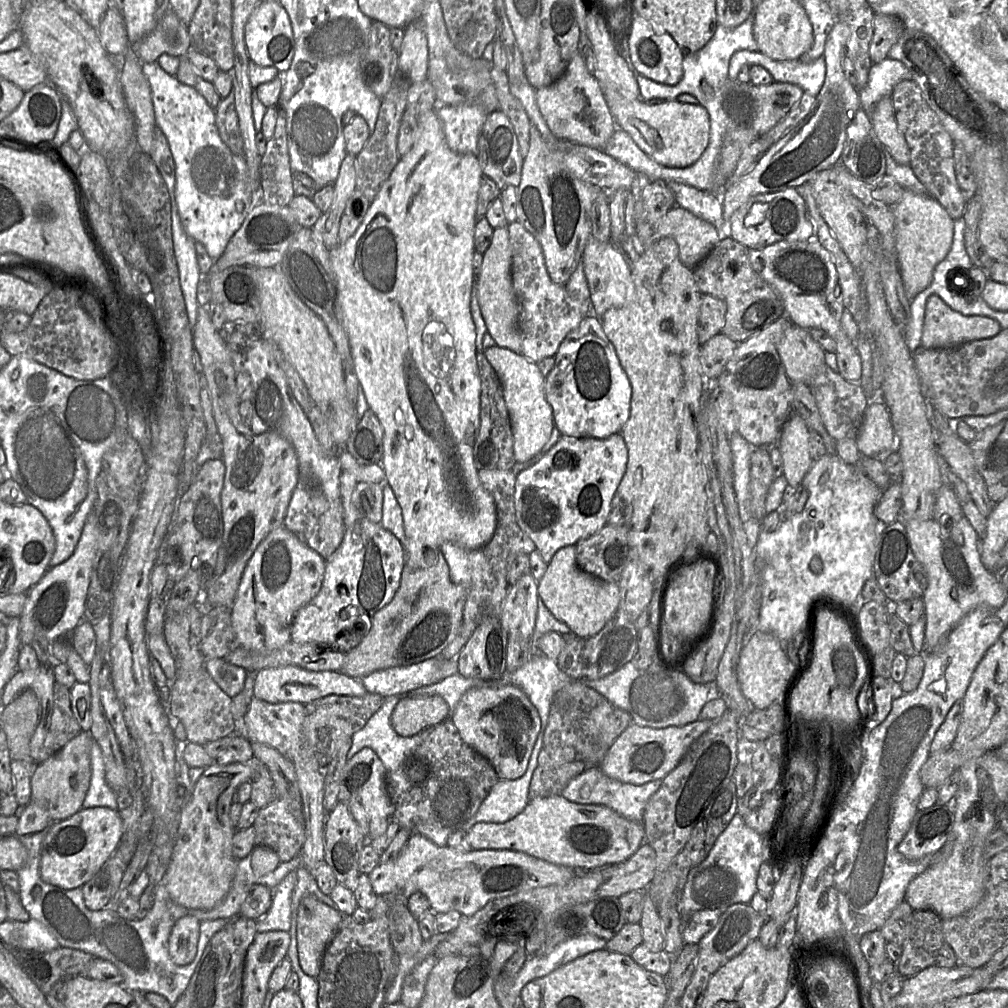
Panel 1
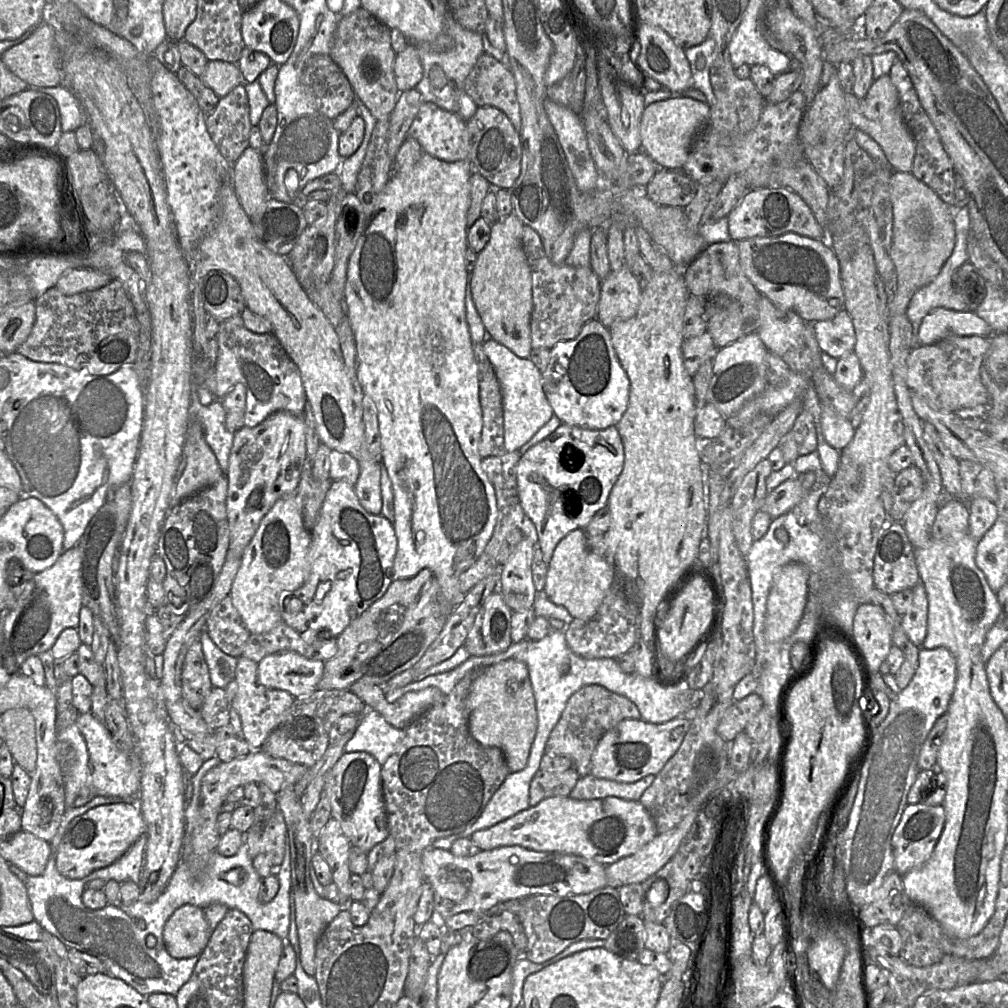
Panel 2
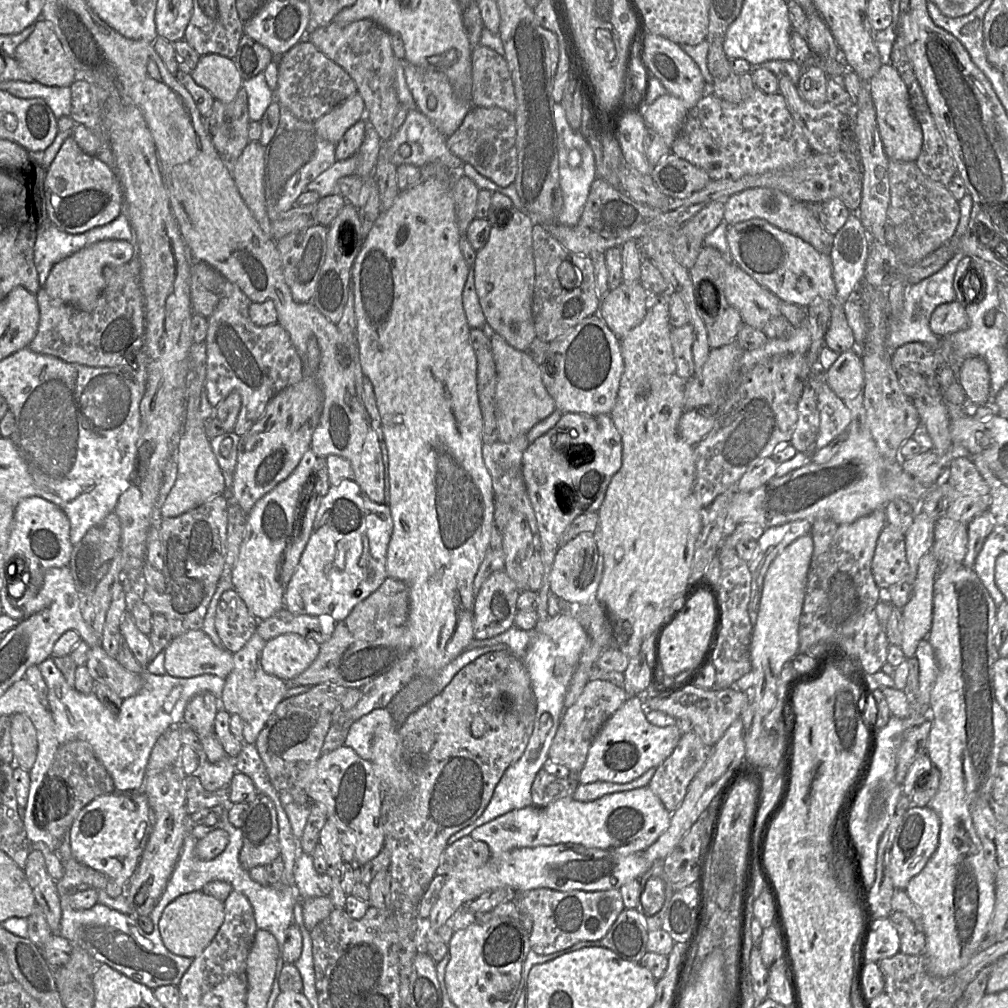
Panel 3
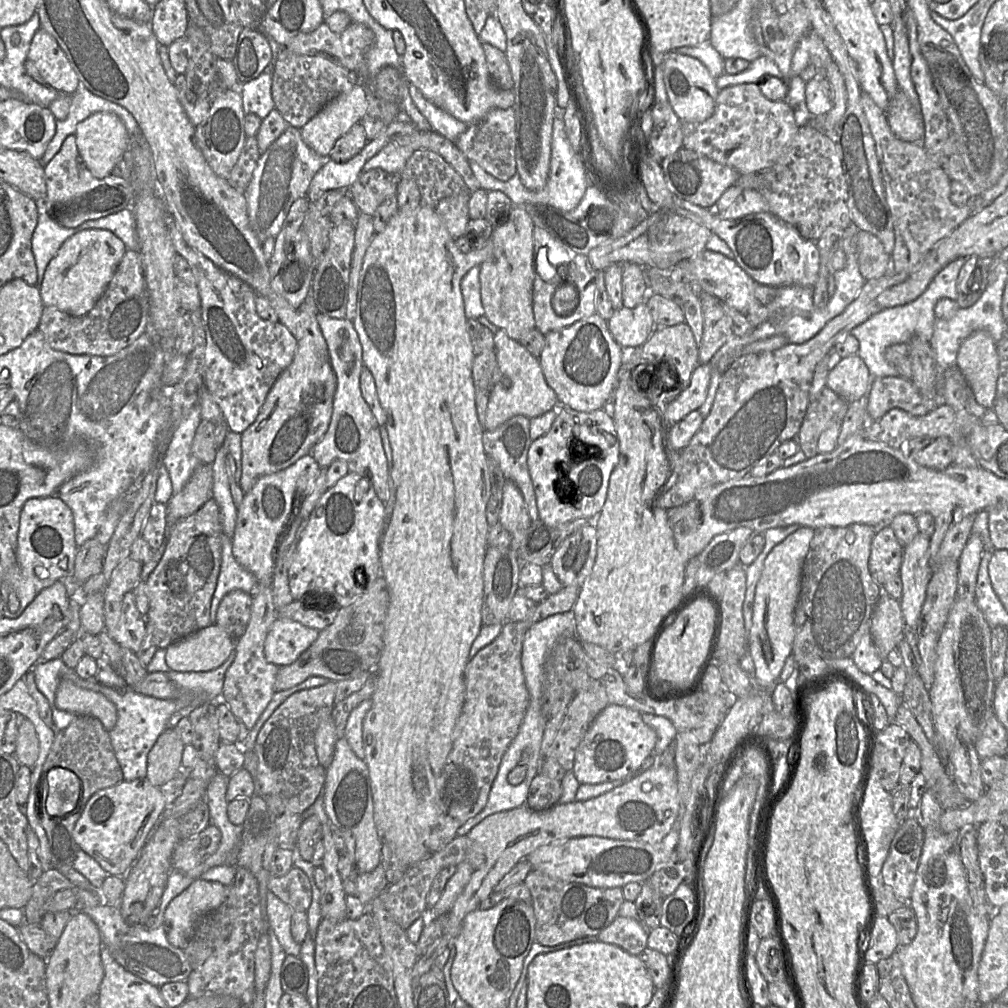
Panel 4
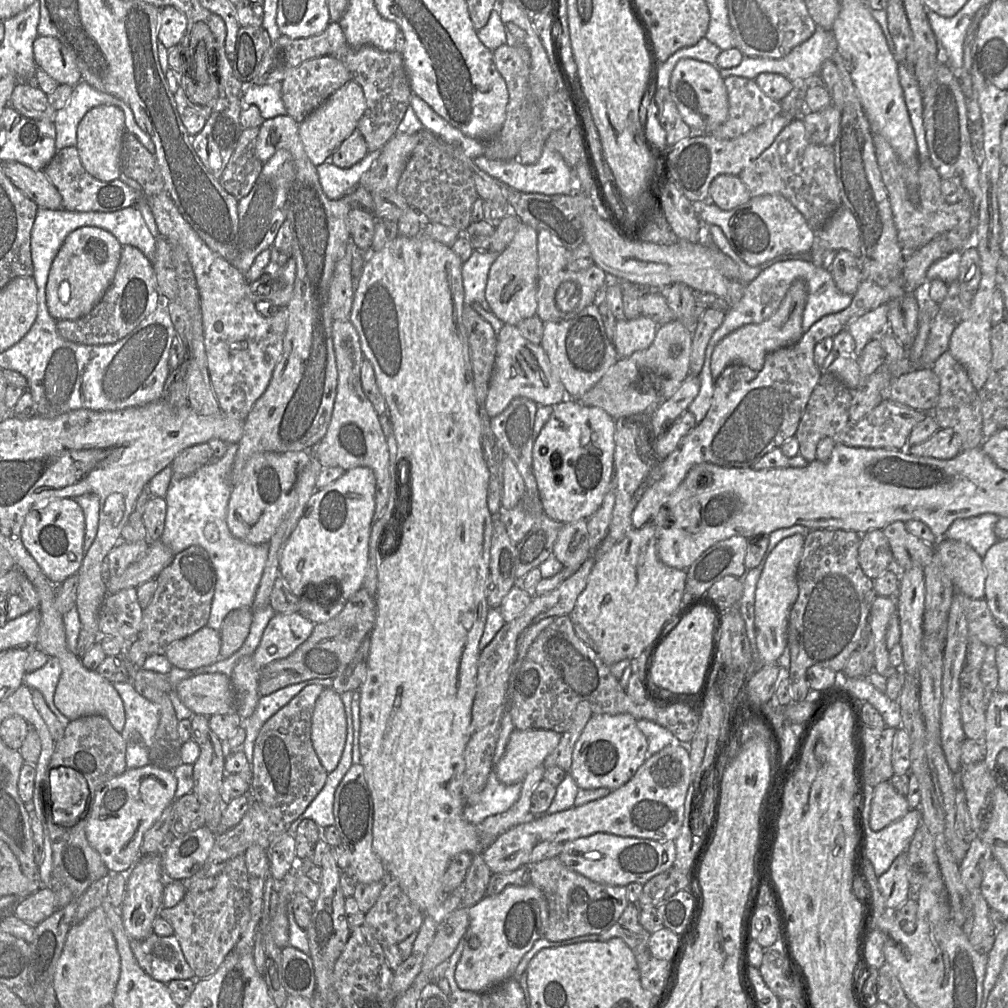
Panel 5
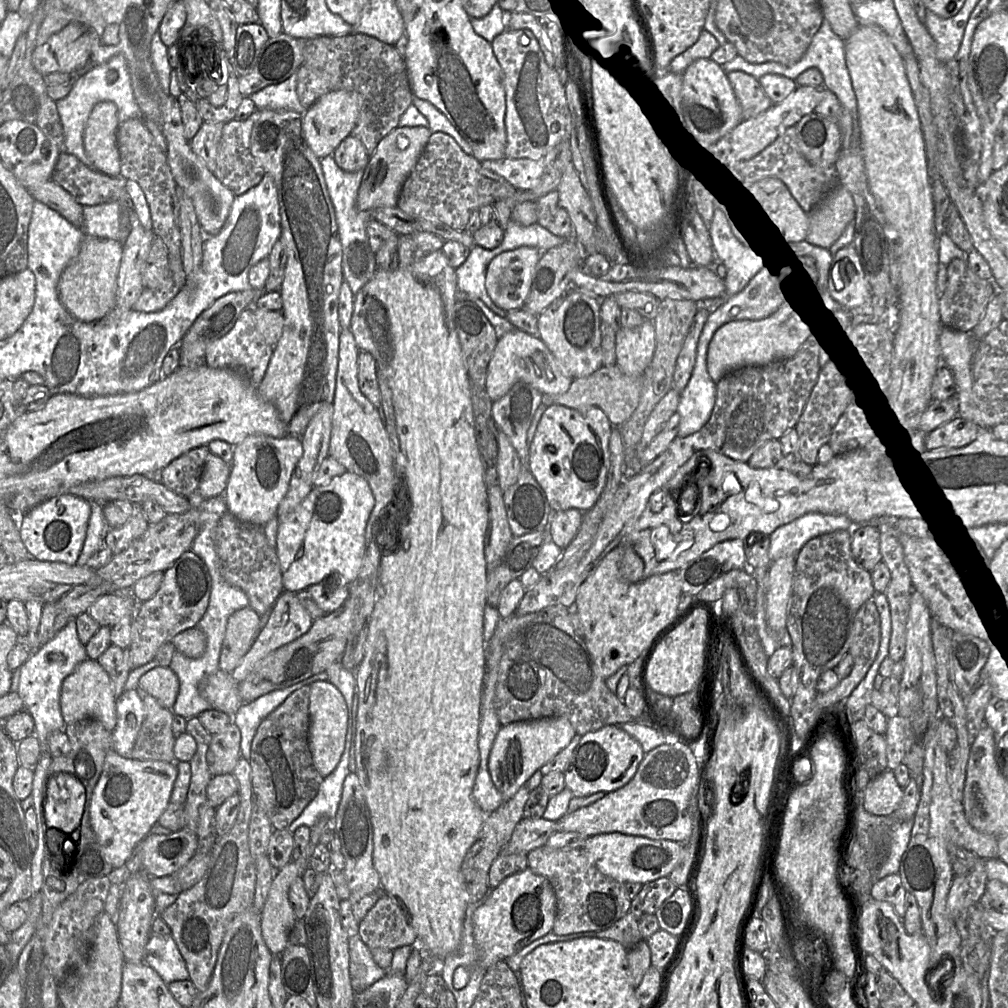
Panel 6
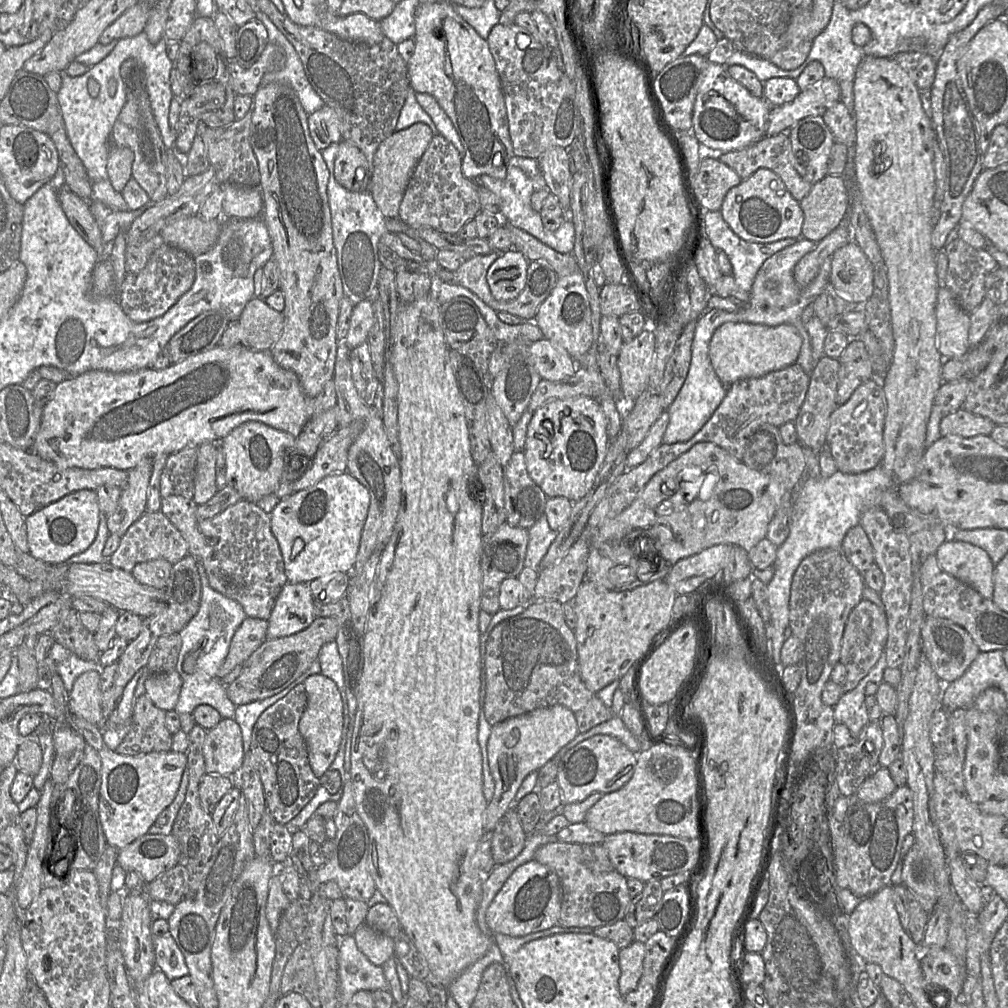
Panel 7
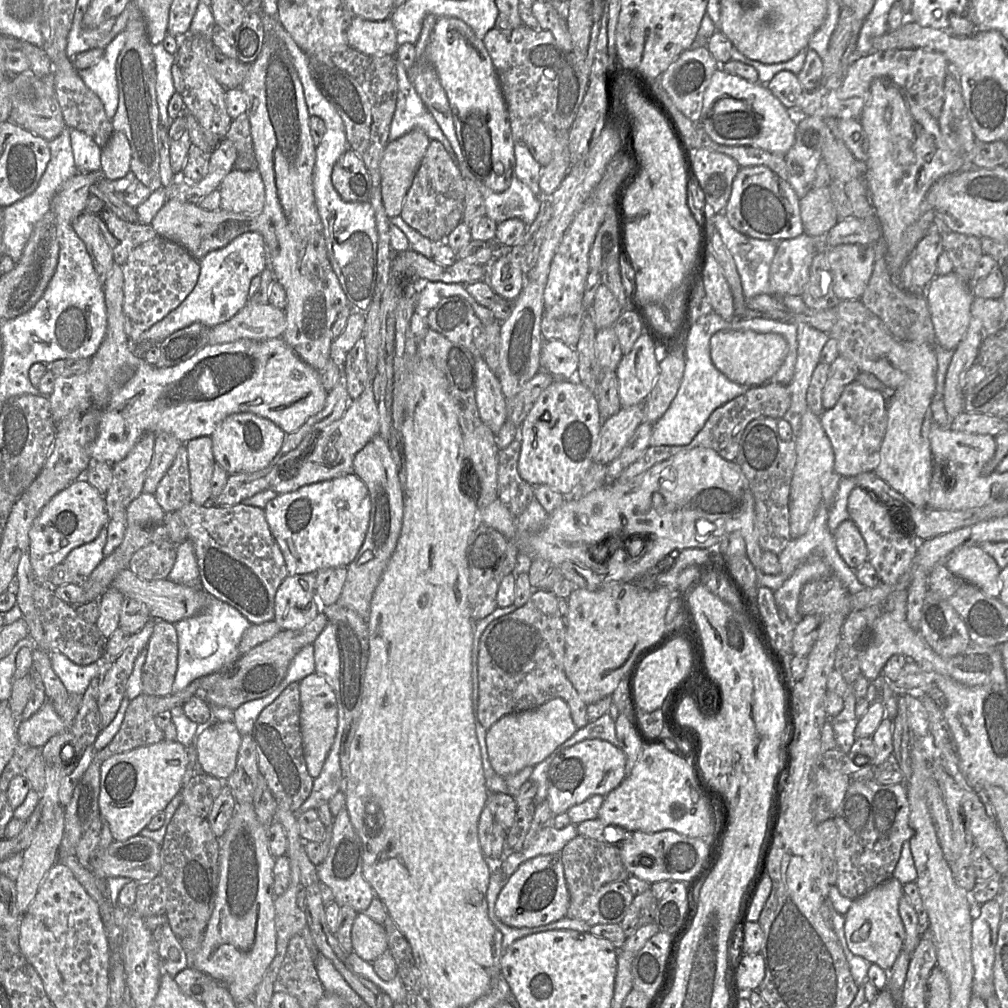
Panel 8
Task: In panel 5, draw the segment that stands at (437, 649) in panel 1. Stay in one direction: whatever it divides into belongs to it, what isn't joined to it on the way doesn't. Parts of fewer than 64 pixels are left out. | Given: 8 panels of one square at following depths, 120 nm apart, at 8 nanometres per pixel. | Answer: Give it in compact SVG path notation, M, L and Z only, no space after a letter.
M361 588L352 595L346 602L343 610L333 619L315 624L310 637L303 642L292 654L286 658L275 660L260 669L258 690L260 696L270 695L271 693L313 678L331 678L334 679L342 674L354 659L363 640L370 635L376 622L376 597L370 595L367 590Z

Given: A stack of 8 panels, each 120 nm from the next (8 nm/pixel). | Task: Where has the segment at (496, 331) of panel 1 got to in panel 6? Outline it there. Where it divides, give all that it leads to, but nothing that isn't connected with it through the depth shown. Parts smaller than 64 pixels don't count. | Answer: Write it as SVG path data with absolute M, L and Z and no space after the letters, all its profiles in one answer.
M523 246L503 252L489 263L486 290L498 307L506 311L523 308L541 255L538 248Z

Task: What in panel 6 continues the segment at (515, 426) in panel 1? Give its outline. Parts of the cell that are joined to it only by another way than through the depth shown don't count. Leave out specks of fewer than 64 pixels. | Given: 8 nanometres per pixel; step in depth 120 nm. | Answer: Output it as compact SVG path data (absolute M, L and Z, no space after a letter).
M514 329L498 339L488 364L485 389L492 402L502 398L517 381L531 384L543 395L560 395L569 389L573 379L561 367L539 336Z

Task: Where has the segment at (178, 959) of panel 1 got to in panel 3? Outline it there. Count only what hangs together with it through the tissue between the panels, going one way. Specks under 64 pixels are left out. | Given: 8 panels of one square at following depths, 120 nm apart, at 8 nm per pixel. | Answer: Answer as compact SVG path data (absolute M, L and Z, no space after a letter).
M203 890L182 894L164 909L159 932L165 947L178 956L195 958L216 935L224 919L224 902L205 894Z

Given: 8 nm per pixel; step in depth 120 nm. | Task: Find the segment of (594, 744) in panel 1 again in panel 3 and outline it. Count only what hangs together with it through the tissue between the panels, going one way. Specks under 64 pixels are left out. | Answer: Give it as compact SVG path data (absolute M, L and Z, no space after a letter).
M589 680L578 699L565 710L548 750L548 757L578 774L587 759L589 748L605 722L625 703L631 691L607 680Z

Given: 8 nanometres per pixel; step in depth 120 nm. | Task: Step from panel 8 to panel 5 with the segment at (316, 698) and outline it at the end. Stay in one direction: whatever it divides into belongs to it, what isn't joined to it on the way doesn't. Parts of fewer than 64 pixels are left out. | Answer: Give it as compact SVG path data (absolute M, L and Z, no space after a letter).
M325 687L316 700L312 716L311 740L327 773L338 765L347 737L347 719L341 698L332 687Z

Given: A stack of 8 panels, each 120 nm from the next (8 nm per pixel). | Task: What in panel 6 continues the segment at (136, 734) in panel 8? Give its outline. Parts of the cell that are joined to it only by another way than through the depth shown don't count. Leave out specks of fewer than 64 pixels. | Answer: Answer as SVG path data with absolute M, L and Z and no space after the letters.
M140 687L137 692L145 705L146 717L139 729L132 758L177 764L180 761L174 755L176 737L172 732L172 709L160 706L153 696Z

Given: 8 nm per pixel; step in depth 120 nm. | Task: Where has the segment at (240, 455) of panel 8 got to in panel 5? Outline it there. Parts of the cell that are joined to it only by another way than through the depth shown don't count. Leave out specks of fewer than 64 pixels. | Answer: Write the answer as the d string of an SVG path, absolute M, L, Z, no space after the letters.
M310 451L259 452L249 458L228 503L227 524L235 538L250 544L269 544L289 510L289 494L298 475L310 459Z

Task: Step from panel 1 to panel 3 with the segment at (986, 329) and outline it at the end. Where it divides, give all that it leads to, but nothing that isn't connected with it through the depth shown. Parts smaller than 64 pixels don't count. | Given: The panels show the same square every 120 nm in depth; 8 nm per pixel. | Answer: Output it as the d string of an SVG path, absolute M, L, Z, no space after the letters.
M957 301L939 305L930 319L930 329L938 337L946 337L966 329L968 324L965 306Z

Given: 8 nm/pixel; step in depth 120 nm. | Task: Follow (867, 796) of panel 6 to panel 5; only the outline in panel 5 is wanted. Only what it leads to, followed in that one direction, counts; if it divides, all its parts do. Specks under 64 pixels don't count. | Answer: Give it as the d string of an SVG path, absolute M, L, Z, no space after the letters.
M890 781L879 783L871 790L869 822L873 831L879 831L910 811L905 796L900 795Z

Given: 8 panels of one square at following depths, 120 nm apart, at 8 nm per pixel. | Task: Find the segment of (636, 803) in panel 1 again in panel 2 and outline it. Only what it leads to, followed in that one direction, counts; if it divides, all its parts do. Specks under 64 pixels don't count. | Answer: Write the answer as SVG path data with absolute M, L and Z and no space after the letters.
M650 774L636 782L626 783L587 775L579 778L568 796L575 800L617 797L624 800L639 801L644 791L653 783L655 776Z

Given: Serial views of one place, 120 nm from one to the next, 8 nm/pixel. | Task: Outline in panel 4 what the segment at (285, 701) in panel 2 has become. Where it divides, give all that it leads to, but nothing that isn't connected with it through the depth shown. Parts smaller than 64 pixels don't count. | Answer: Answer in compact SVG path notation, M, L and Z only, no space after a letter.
M272 586L257 587L252 596L251 615L242 637L236 640L235 659L226 671L221 701L226 703L233 715L251 730L266 709L275 693L275 681L279 667L266 661L264 644L268 632L277 619Z

